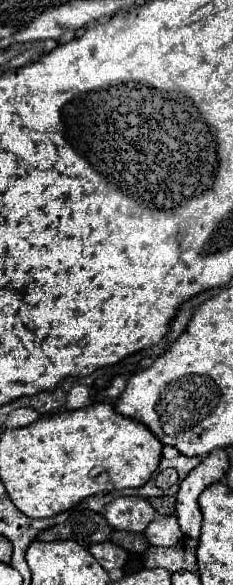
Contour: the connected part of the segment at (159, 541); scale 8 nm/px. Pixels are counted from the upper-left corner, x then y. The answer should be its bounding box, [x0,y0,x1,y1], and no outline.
[145,516,183,546]

